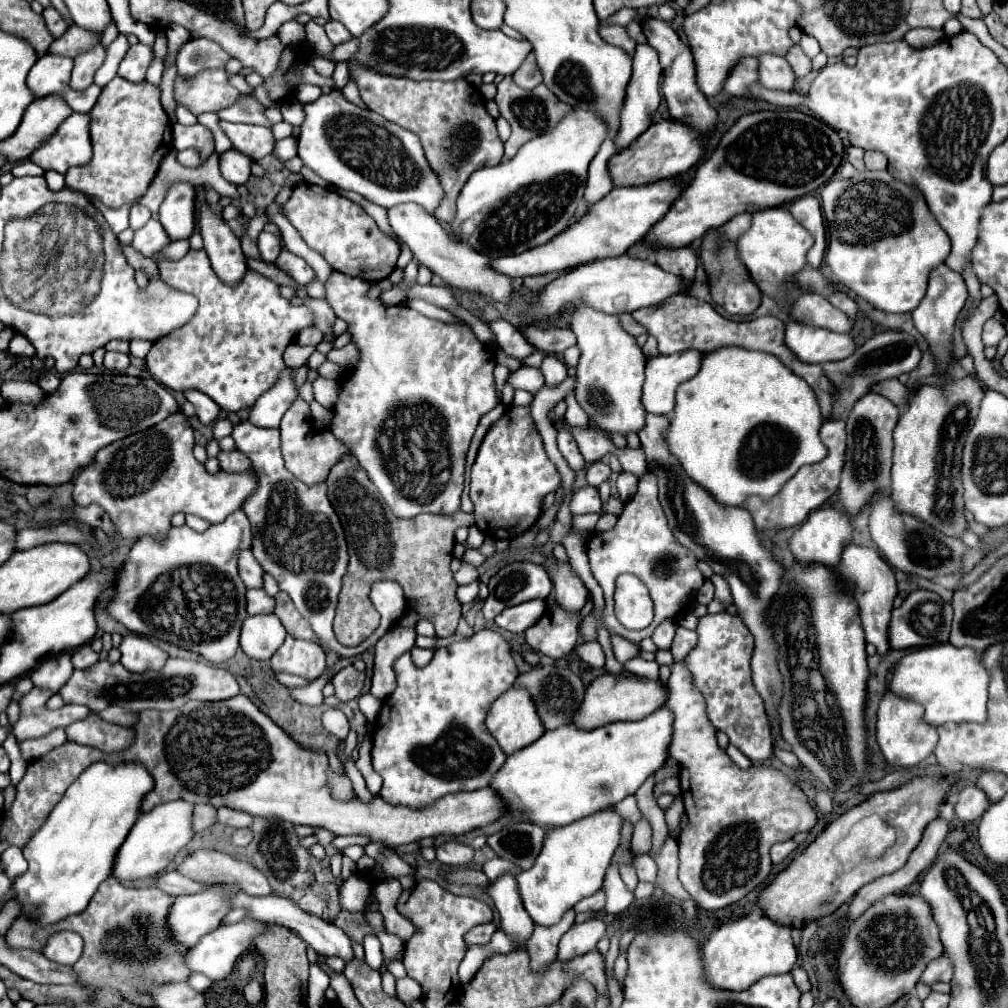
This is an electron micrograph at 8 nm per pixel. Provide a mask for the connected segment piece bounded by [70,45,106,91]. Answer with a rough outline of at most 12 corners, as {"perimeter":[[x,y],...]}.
{"perimeter":[[100,45],[74,57],[70,87],[86,89],[94,81],[106,51]]}

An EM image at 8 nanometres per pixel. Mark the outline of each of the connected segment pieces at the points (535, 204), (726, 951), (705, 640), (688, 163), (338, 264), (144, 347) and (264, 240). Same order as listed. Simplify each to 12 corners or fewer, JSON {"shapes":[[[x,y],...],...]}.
{"shapes":[[[574,107],[472,173],[454,235],[492,259],[576,215],[604,121]],[[742,917],[702,947],[706,981],[746,991],[796,965],[790,929]],[[738,615],[698,623],[684,663],[710,723],[750,761],[772,757]],[[676,121],[650,125],[608,161],[614,187],[686,173],[704,145]],[[296,183],[282,205],[334,271],[386,279],[400,255],[354,201]],[[130,341],[130,353],[144,359],[152,341]],[[262,231],[258,249],[262,259],[274,263],[280,255],[280,237]]]}

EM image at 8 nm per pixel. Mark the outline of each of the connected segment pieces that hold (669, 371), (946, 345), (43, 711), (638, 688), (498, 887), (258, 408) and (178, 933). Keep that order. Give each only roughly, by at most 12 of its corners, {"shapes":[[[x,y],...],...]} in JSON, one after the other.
{"shapes":[[[696,349],[646,363],[648,413],[674,411],[676,387],[700,371]],[[938,265],[912,311],[938,361],[952,357],[952,331],[968,299],[960,273]],[[34,687],[20,701],[16,739],[36,739],[84,719],[90,709],[64,705],[48,711],[50,689]],[[596,677],[572,723],[596,729],[664,705],[660,681]],[[514,873],[490,883],[500,927],[524,947],[530,921]],[[292,369],[250,409],[256,427],[280,427],[296,399]],[[224,885],[176,897],[170,941],[186,949],[220,927],[230,905]]]}

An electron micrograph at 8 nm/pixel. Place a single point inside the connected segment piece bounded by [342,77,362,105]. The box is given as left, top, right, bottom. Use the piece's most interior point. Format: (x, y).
(350, 91)

